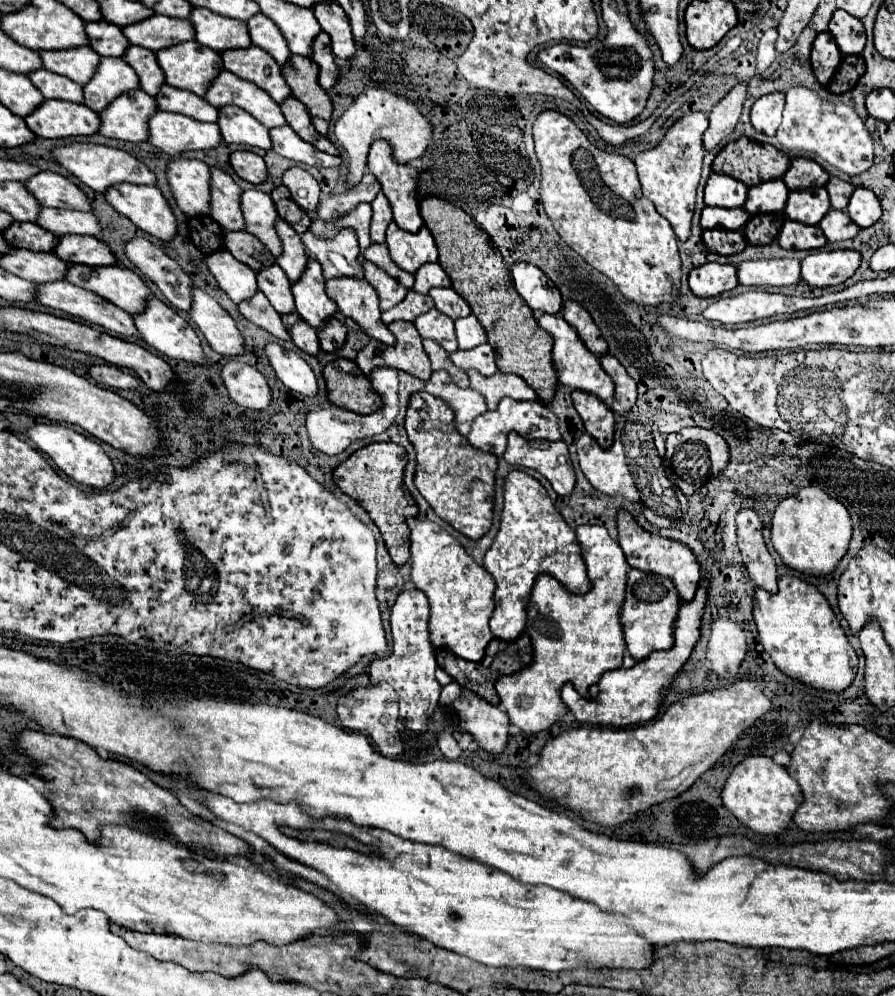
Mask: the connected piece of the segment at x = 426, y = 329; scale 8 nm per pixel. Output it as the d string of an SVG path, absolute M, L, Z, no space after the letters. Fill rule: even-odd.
M430 309L428 313L420 315L416 321L414 321L418 333L422 335L422 339L432 339L436 343L440 343L448 353L456 351L458 349L458 343L456 343L456 333L454 333L454 321L440 313L438 309Z

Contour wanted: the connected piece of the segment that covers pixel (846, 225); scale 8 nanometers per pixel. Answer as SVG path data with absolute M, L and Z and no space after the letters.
M830 209L826 213L826 217L820 221L820 229L828 237L828 241L852 239L860 231L856 223L852 223L852 219L844 211L838 211L838 209Z

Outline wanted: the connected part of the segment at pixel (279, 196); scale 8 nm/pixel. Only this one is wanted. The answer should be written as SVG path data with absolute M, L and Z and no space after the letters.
M280 185L280 187L276 187L276 189L272 191L272 199L274 199L276 209L278 209L278 213L280 213L280 219L284 219L286 223L290 223L290 225L296 229L296 233L308 231L308 227L310 227L310 223L312 223L310 217L306 215L304 209L300 209L300 207L292 201L290 191L288 191L284 185Z

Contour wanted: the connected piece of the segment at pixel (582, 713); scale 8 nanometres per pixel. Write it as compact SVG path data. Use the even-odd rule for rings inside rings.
M702 579L694 599L680 601L680 609L678 609L674 623L676 641L674 641L672 649L654 651L652 655L648 655L648 659L638 661L630 669L620 667L614 671L606 671L602 675L602 679L598 681L598 699L584 699L576 693L576 689L572 685L566 685L562 689L562 699L568 705L570 713L582 723L600 723L600 725L612 725L612 727L626 727L626 725L646 723L646 721L654 719L660 709L660 703L662 703L662 691L672 687L678 671L688 661L694 645L700 639L700 619L704 615L706 597L708 597L706 589L708 589L708 581Z

